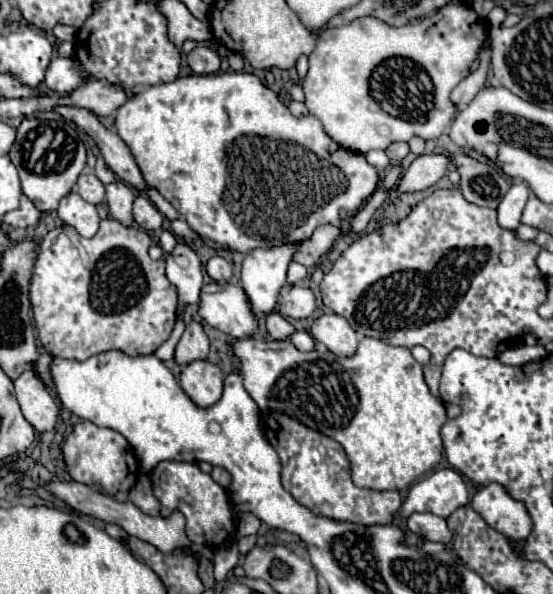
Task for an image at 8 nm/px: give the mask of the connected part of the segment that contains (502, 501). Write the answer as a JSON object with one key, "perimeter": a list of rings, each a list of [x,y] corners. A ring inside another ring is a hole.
{"perimeter":[[[489,483],[481,487],[473,499],[471,507],[499,533],[509,539],[525,539],[531,529],[531,517],[525,509],[523,501],[517,501],[509,495],[509,491],[499,483]]]}

